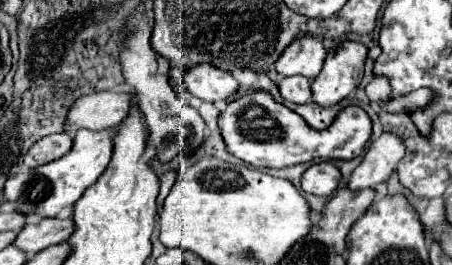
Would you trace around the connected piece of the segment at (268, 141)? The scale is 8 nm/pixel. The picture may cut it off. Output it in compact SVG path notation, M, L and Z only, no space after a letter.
M244 96L230 102L218 124L228 152L254 168L286 168L316 158L352 160L364 152L364 146L372 134L372 120L358 106L344 108L330 128L312 130L304 118L286 106L276 104L272 96L268 96L268 100L252 100L252 96Z

